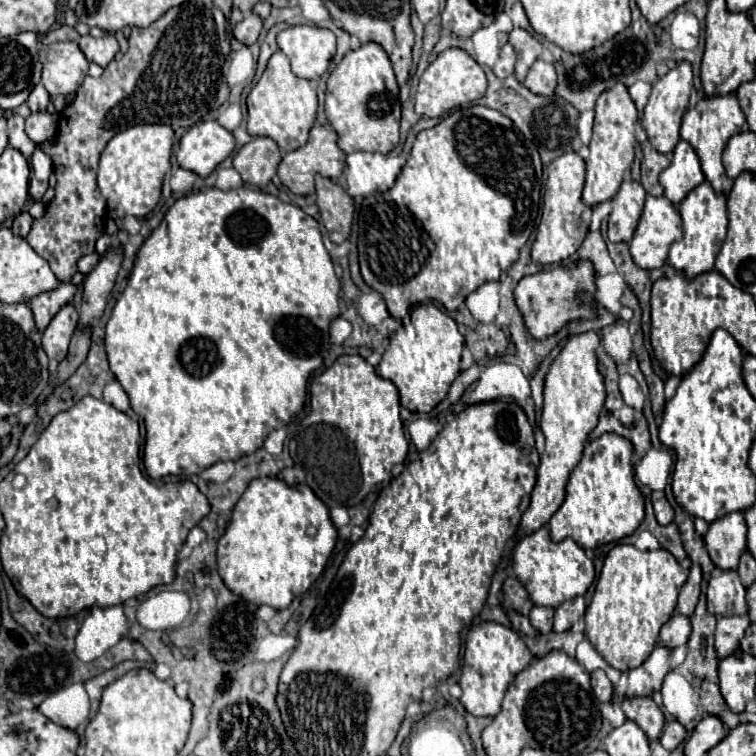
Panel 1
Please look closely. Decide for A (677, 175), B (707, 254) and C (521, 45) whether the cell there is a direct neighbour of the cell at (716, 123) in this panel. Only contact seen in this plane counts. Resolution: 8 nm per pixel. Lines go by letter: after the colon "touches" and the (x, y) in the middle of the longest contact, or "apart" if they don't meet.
A: touches (697, 156)
B: touches (713, 188)
C: apart

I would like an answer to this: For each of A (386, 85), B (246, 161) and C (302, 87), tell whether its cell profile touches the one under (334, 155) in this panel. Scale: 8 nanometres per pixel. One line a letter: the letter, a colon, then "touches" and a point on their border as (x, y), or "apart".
A: touches (336, 138)
B: touches (278, 164)
C: touches (304, 144)

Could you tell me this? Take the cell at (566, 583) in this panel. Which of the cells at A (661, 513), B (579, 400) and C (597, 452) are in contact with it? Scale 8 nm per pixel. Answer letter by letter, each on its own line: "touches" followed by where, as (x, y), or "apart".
A: apart
B: touches (536, 530)
C: touches (565, 538)

